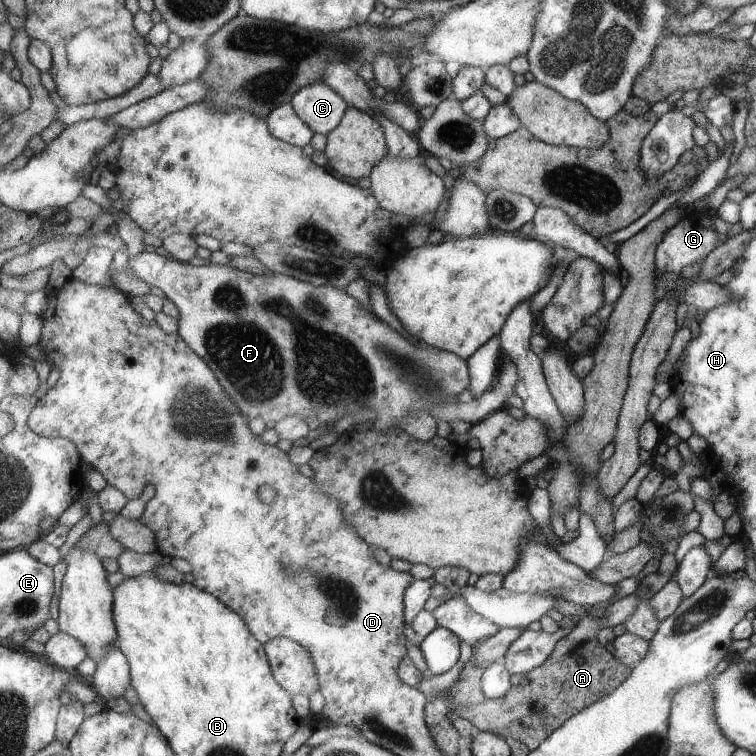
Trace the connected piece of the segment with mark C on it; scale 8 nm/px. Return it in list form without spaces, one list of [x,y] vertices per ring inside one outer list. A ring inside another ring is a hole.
[[[325,82],[302,88],[290,103],[316,133],[326,135],[341,124],[351,106],[338,90]]]

